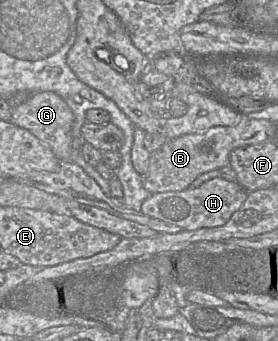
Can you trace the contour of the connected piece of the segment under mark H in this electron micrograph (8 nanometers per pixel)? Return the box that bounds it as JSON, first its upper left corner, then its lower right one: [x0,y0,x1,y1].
[140,178,248,231]

